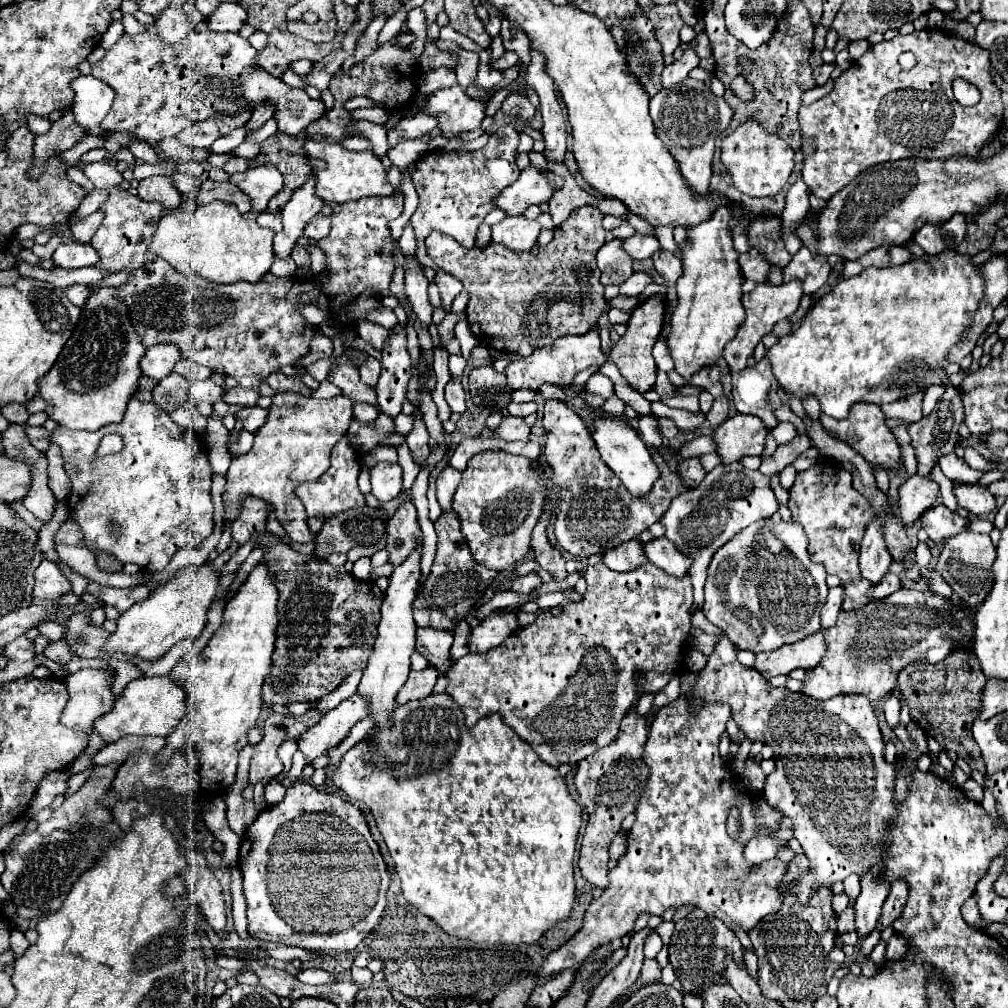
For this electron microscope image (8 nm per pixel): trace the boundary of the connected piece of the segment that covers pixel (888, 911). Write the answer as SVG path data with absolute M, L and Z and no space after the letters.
M896 880L890 888L888 898L884 900L882 914L880 914L880 920L878 920L878 926L876 926L878 930L884 930L884 928L892 926L892 922L900 916L904 904L906 904L906 896L908 896L908 886L902 880Z

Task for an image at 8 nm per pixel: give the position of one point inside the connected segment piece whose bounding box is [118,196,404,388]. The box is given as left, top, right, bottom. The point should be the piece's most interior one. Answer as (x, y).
(247, 331)

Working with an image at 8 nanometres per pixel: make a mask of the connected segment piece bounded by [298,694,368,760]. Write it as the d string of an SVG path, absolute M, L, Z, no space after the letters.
M354 694L334 710L330 710L318 724L314 724L304 736L298 738L298 750L306 754L308 760L314 760L326 754L330 748L336 748L350 734L352 726L366 718L368 706L362 696Z

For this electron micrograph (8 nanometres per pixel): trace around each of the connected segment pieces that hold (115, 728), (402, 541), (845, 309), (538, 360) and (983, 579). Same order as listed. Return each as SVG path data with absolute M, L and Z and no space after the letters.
M144 676L138 680L132 680L122 696L116 700L114 710L100 716L94 722L94 728L98 732L98 736L104 736L106 744L112 744L116 740L120 740L122 736L134 734L134 736L168 736L176 724L182 720L186 706L184 706L184 696L186 692L182 690L180 684L176 684L174 680L170 680L170 676Z
M404 502L388 522L388 562L394 566L402 564L404 556L408 556L416 544L422 544L422 530L418 526L416 508L412 502Z
M954 250L942 252L940 256L912 258L902 266L866 268L854 278L840 280L834 290L818 298L800 328L780 338L766 352L766 358L784 392L798 400L814 396L824 414L842 420L856 402L880 406L926 390L930 384L942 384L946 380L946 352L960 340L960 332L970 326L982 292L984 280L980 268L968 256L960 256Z
M592 328L592 332L586 332L580 336L562 336L550 346L538 348L530 356L508 364L504 374L512 390L538 392L542 384L554 384L560 388L568 388L578 372L586 370L588 366L600 366L600 364L604 364L604 354L600 350L600 334L598 334L598 328Z
M964 532L964 534L958 534L958 536L950 538L944 544L944 548L940 552L940 560L936 564L936 572L952 586L954 594L962 602L976 608L986 600L988 592L992 590L992 584L994 584L992 564L994 564L994 560L996 560L996 546L992 544L988 534Z

